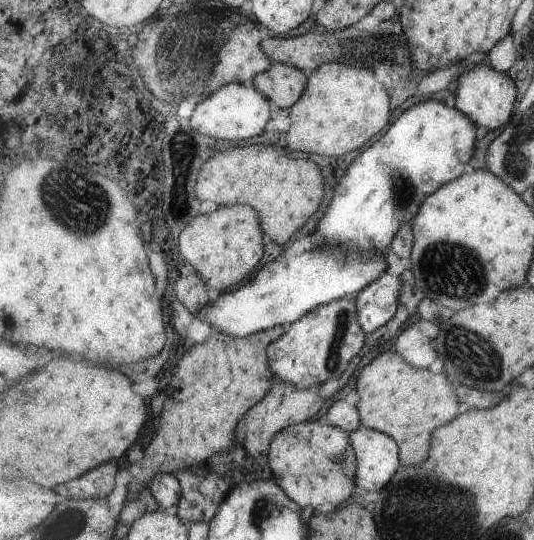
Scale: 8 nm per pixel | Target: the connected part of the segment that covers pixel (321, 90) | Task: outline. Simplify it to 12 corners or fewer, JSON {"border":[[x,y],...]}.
{"border":[[325,63],[286,112],[291,153],[346,155],[390,125],[376,71]]}

